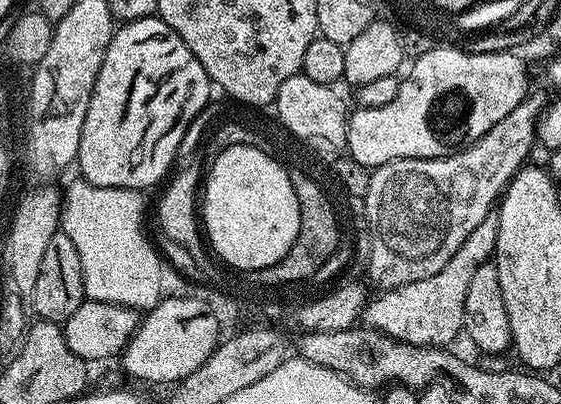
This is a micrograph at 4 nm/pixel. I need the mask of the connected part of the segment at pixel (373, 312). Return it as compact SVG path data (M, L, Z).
M490 211L471 231L455 253L447 261L447 266L427 279L403 284L398 288L384 290L366 304L362 322L370 329L379 330L394 341L405 342L411 346L442 348L448 346L464 330L465 303L468 286L482 263L495 254L498 241L498 215Z

